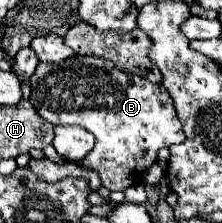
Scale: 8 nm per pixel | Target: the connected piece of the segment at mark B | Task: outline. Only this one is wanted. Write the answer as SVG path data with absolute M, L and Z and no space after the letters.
M72 56L58 64L38 64L36 72L30 80L32 92L30 102L36 106L36 112L48 120L50 124L76 124L86 128L94 134L96 146L94 150L78 164L96 170L100 174L102 186L108 190L126 190L134 184L134 178L140 180L144 170L156 162L156 152L164 146L178 144L184 140L184 132L180 126L180 120L174 110L174 102L164 90L162 84L148 82L146 78L136 76L136 80L118 70L110 60L98 58L98 56Z

